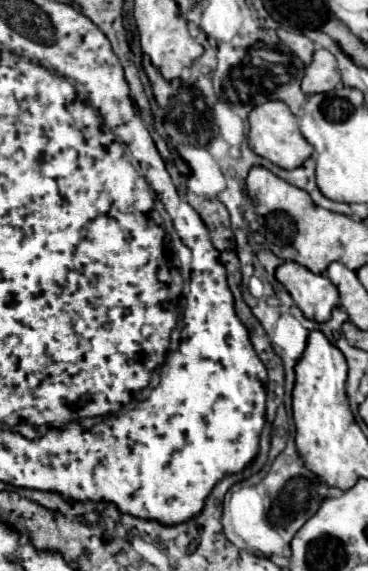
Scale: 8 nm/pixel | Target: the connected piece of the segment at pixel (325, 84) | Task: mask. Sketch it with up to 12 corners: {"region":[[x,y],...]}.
{"region":[[318,48],[306,66],[304,94],[330,92],[340,82],[336,58]]}

